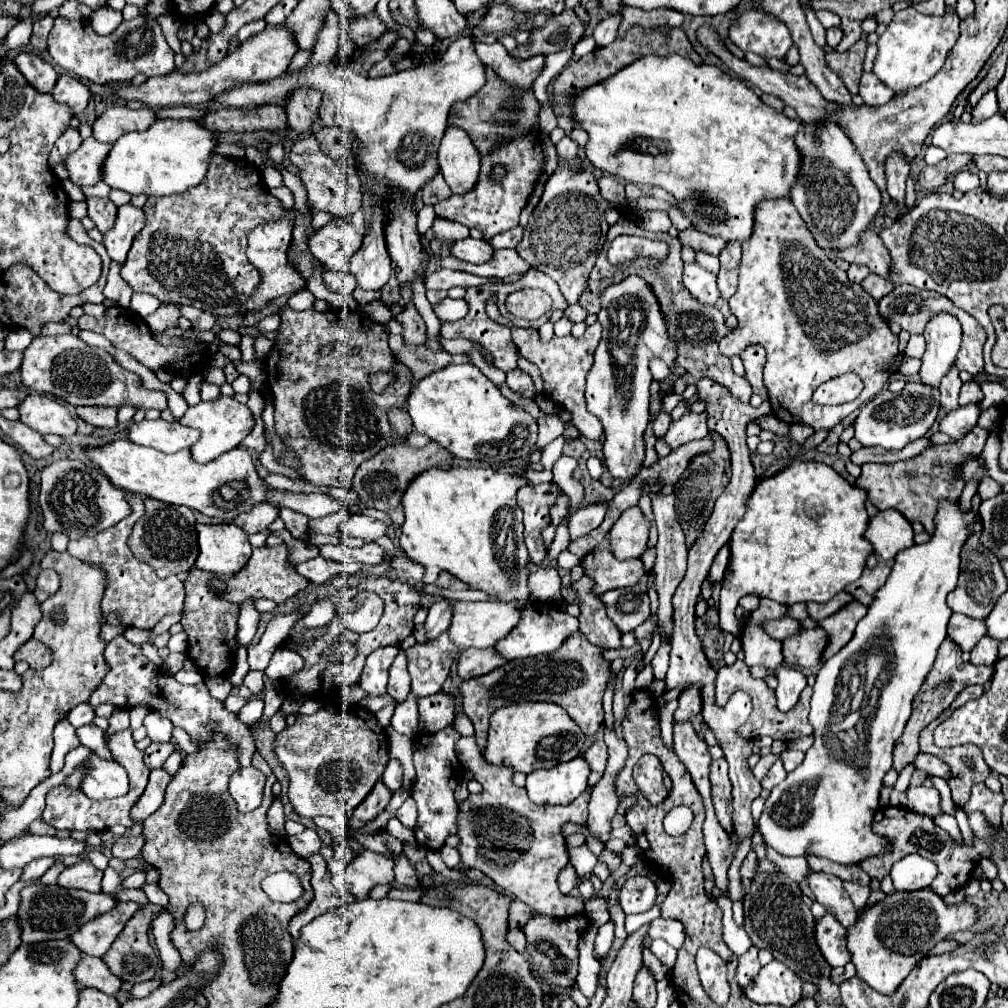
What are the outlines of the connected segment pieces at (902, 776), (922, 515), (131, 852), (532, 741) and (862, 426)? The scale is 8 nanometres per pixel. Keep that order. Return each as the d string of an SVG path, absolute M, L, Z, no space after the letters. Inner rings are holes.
M911 764L900 772L899 777L893 788L897 791L904 792L909 786L910 779L915 771L915 767Z
M974 428L966 434L966 438L942 446L930 446L922 454L918 454L912 460L902 460L896 464L864 464L862 474L856 480L856 486L864 488L868 492L870 502L878 510L898 510L908 520L924 524L926 532L934 532L934 518L938 512L938 506L942 500L958 500L962 494L964 484L956 478L956 468L962 460L966 460L970 454L978 456L984 448L984 442L988 438L988 432L982 428Z
M132 836L132 838L118 838L112 846L112 856L114 858L120 858L120 860L130 860L130 858L136 858L142 850L142 844L144 840L140 836Z
M518 702L498 708L490 716L488 746L484 758L490 764L514 766L516 772L530 774L538 768L554 768L560 762L568 762L582 754L584 734L578 724L552 702Z
M908 382L900 392L882 390L874 400L860 408L854 420L854 438L862 446L882 446L890 450L902 450L908 442L922 438L932 426L938 414L938 390L926 388L918 382Z

